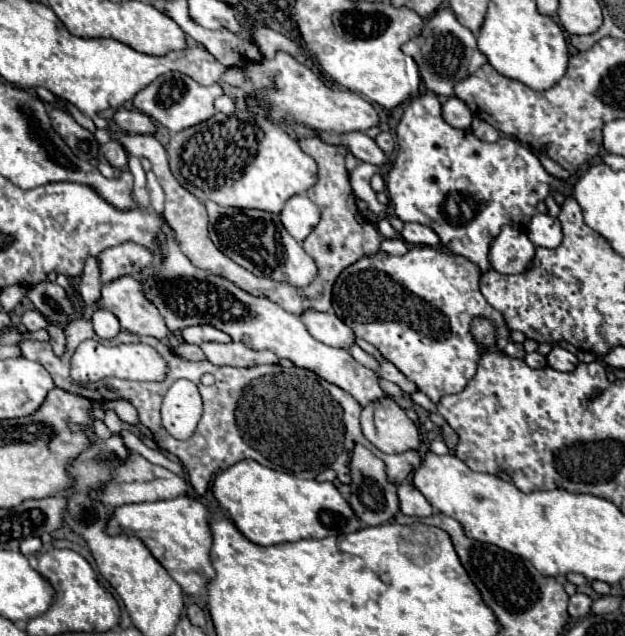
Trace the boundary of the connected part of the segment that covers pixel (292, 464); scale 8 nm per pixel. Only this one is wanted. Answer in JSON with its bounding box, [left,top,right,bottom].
[22,319,420,495]

